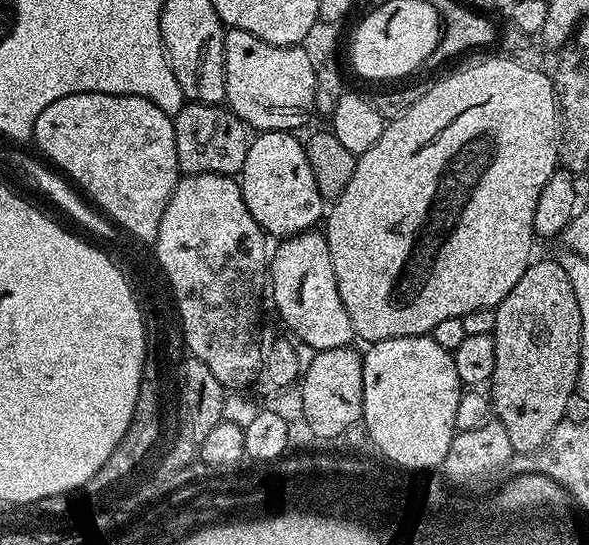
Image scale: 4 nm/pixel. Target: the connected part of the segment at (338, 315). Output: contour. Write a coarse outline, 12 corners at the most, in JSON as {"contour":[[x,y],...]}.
{"contour":[[324,234],[282,238],[273,303],[317,352],[350,346]]}

